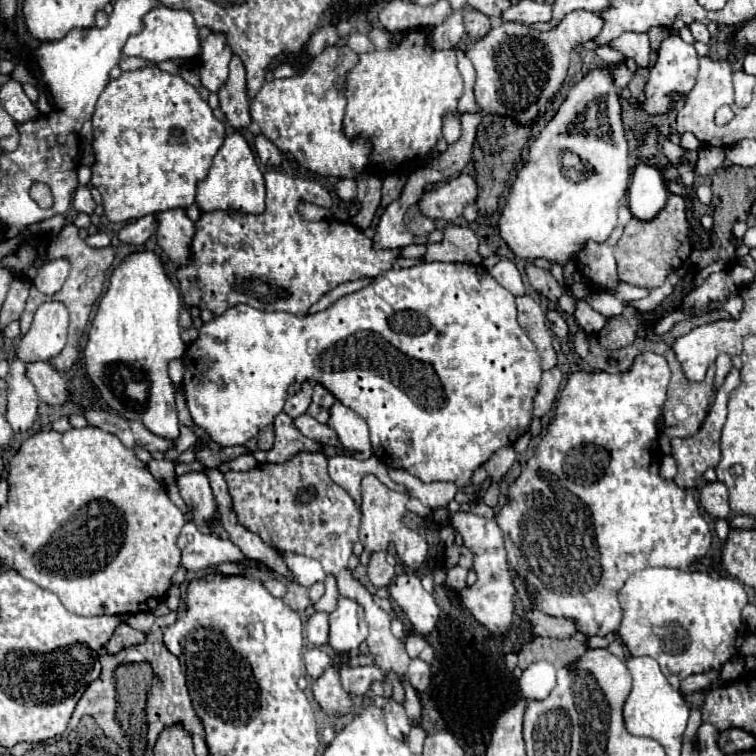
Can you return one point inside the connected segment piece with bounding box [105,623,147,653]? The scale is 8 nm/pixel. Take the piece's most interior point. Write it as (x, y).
(124, 636)

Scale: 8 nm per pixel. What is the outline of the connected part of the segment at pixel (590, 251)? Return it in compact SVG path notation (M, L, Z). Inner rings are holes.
M621 207L619 221L611 233L611 237L603 243L589 241L583 251L577 255L577 269L585 277L593 281L595 287L617 287L617 267L613 257L613 247L619 241L623 227L625 227L625 215L631 215L627 207Z

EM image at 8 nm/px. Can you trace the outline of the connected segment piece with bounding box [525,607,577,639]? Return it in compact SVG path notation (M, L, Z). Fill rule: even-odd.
M535 607L525 611L525 619L529 623L531 633L537 635L537 637L559 637L559 639L565 639L565 637L571 637L577 631L571 621L549 617L549 615L541 613Z

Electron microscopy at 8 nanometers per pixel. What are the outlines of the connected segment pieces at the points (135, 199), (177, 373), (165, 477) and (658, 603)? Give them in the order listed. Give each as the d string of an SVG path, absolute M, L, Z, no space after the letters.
M157 67L121 73L119 79L105 87L93 113L93 149L97 161L91 171L93 187L97 187L103 197L105 217L111 223L127 223L129 219L155 215L159 211L189 207L195 201L197 183L207 177L223 139L225 125L213 117L211 107L201 99L199 91L179 75L165 73Z
M176 359L169 363L168 373L169 377L172 380L175 388L179 387L183 381L183 375L185 372L185 366L182 359Z
M153 459L151 463L147 463L147 467L149 467L149 471L153 473L153 477L155 477L157 481L161 481L163 485L171 485L171 483L177 481L175 463L173 463L173 461L167 461L167 459L155 461L155 459Z
M645 567L633 573L625 585L619 589L619 603L623 611L623 621L619 629L619 639L629 649L631 655L649 655L657 659L665 675L677 675L685 679L693 673L705 673L721 667L725 661L739 655L741 643L745 639L745 627L741 623L741 609L747 605L747 593L737 579L721 577L711 579L703 571L681 571L671 567Z

